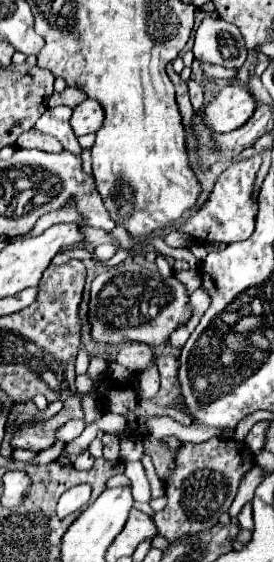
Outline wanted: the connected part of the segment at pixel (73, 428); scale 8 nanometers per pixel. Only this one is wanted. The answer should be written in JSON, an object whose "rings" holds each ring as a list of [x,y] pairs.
{"rings":[[[73,419],[64,424],[57,432],[57,439],[63,442],[71,442],[83,432],[85,428],[84,419]]]}

